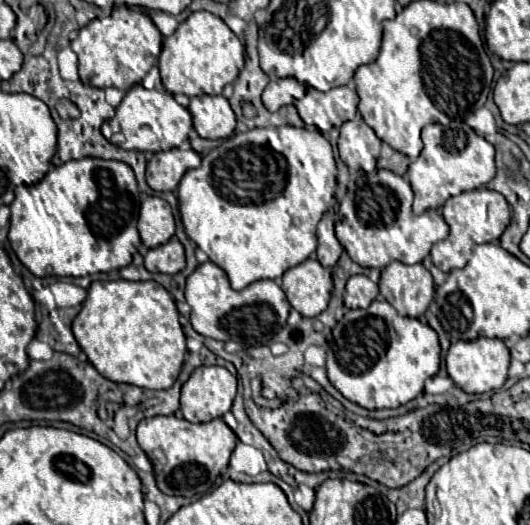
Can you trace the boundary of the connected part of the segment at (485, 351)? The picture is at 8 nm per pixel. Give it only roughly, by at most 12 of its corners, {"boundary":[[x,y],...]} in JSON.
{"boundary":[[500,339],[456,341],[446,355],[466,393],[500,389],[510,351]]}

